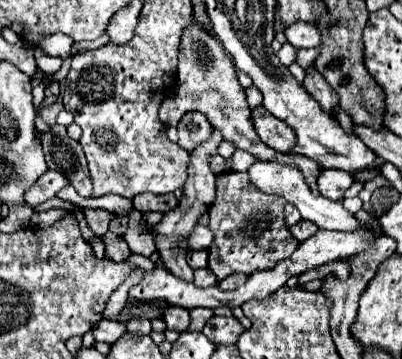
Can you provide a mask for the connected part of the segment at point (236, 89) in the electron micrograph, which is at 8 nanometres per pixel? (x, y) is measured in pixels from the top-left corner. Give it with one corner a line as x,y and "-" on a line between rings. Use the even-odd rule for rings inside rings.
192,21
184,29
184,37
180,37
180,59
178,59
176,85
160,105
160,121
162,123
178,123
186,111
204,113
206,119
210,121
210,125
214,129
222,131
222,137
226,141
230,141
238,149
252,153
260,161
272,161
272,163
284,163
284,165
298,167
302,171
310,191
318,193
316,179
320,175
320,165
314,159
308,159
302,155
292,155
292,153
280,155
278,151
272,151
272,149
268,149
266,143
262,143
262,139
256,135
256,131
252,127
252,117
250,117
252,109
246,103
246,93
238,81
234,61
224,51
222,43
212,33
208,33
198,21

